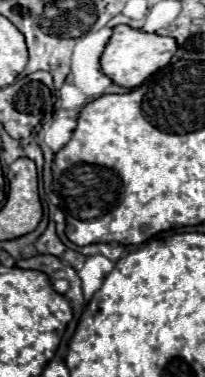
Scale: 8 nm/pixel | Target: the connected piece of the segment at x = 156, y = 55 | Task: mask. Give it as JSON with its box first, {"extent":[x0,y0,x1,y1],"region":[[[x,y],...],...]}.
{"extent":[101,26,177,90],"region":[[[117,26],[113,28],[113,36],[109,38],[107,48],[101,56],[101,70],[117,86],[133,90],[141,86],[151,74],[165,68],[175,52],[177,52],[177,42],[169,36],[147,34],[141,30],[133,30],[129,26]]]}

